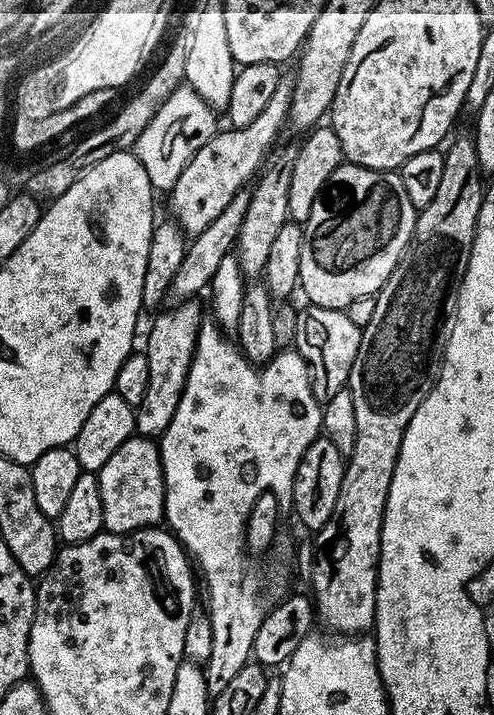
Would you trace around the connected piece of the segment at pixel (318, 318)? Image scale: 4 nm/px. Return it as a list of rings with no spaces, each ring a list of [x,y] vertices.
[[[309,303],[307,307],[299,309],[294,348],[308,364],[308,370],[312,374],[314,398],[327,402],[334,398],[334,394],[338,394],[338,390],[348,387],[350,370],[358,354],[362,329],[350,322],[347,311],[320,308],[314,303]]]

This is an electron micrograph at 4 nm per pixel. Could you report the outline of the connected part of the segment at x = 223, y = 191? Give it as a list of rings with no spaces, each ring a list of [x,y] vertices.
[[[282,82],[278,90],[274,90],[274,98],[270,98],[266,110],[262,110],[262,114],[258,114],[258,118],[254,118],[250,126],[229,127],[228,132],[217,131],[210,142],[206,142],[206,146],[202,146],[202,150],[198,150],[194,158],[190,158],[186,170],[182,170],[182,175],[178,182],[174,182],[170,193],[171,215],[185,234],[189,237],[202,234],[202,230],[206,230],[206,226],[210,226],[210,222],[214,222],[214,218],[218,218],[218,214],[222,214],[222,210],[230,206],[232,199],[245,191],[244,183],[248,179],[251,181],[261,171],[265,163],[264,155],[271,150],[276,135],[286,128],[291,105],[292,85]]]

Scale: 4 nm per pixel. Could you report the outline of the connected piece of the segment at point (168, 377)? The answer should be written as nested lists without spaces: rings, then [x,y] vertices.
[[[191,299],[173,303],[173,308],[165,307],[148,332],[146,355],[150,362],[150,378],[146,382],[146,395],[140,404],[135,405],[136,431],[139,435],[149,438],[163,436],[174,418],[174,410],[178,410],[178,402],[182,402],[182,390],[188,381],[202,321],[196,303],[195,299]]]

